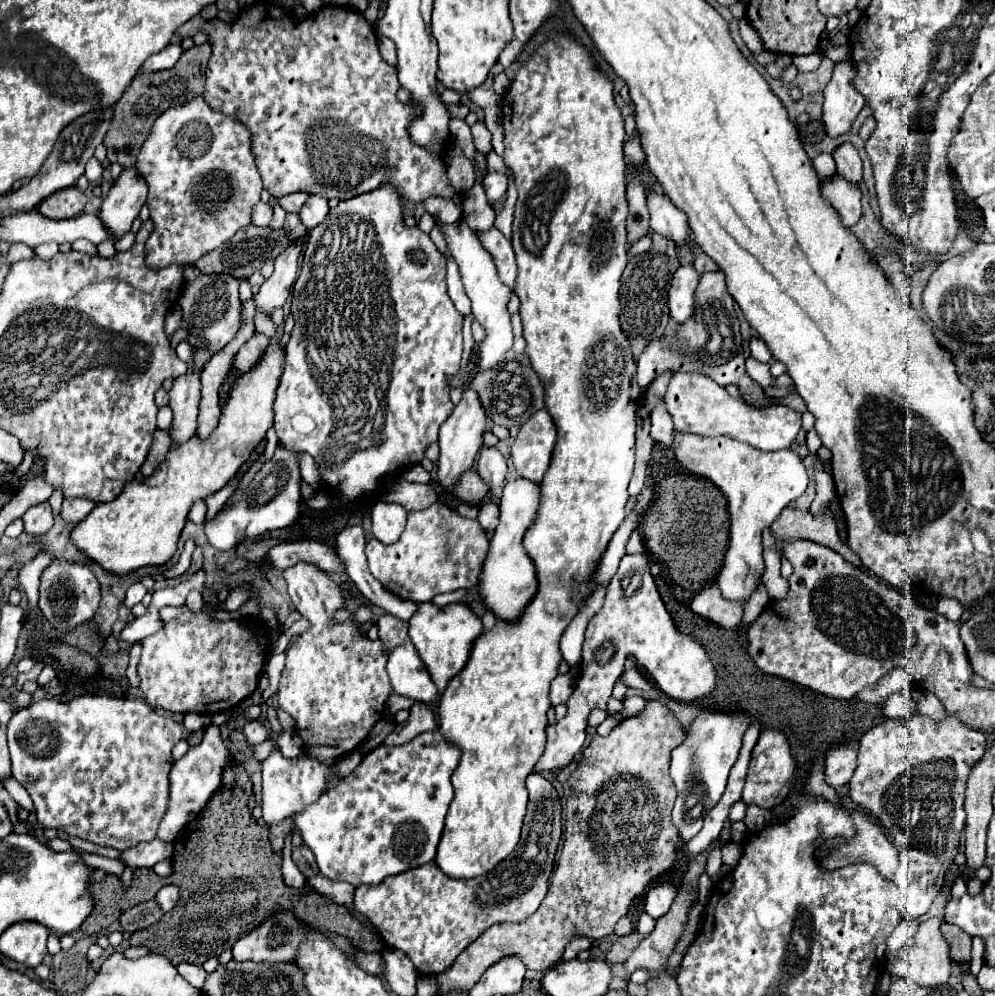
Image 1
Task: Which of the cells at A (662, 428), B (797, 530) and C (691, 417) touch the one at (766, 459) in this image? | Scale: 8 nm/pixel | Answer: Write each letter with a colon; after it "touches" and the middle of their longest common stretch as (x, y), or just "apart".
A: touches (672, 437)
B: touches (778, 516)
C: touches (732, 437)

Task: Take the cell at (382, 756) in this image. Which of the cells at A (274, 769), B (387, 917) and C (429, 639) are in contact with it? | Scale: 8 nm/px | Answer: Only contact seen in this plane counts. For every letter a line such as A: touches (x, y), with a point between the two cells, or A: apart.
A: touches (309, 805)
B: touches (393, 874)
C: apart

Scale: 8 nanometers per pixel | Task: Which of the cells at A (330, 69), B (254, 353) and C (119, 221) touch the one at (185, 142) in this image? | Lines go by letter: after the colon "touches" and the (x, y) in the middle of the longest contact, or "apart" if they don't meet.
A: touches (248, 135)
B: apart
C: touches (144, 183)

